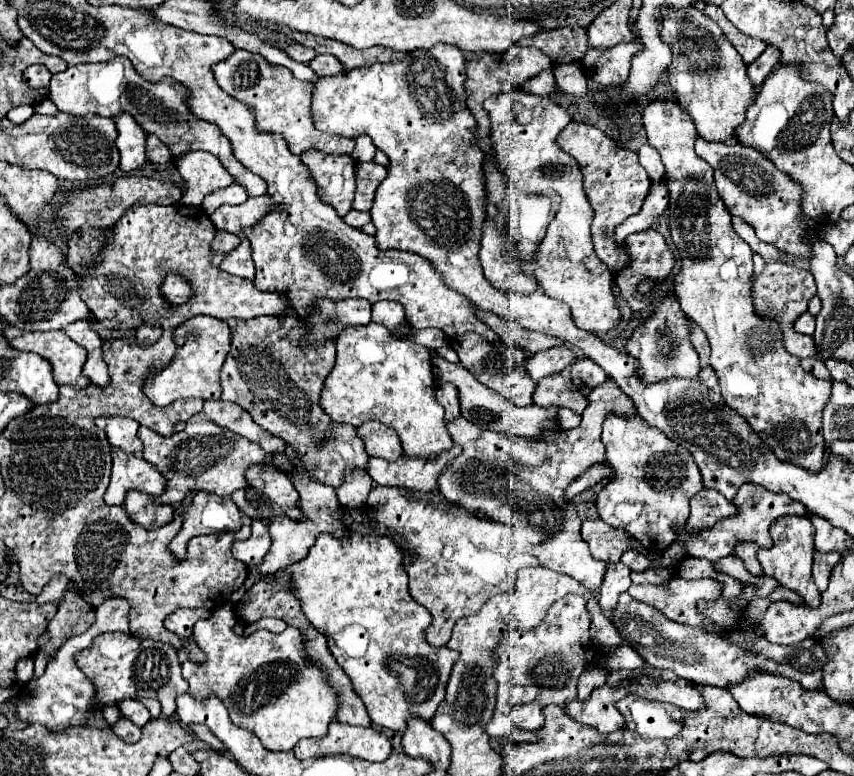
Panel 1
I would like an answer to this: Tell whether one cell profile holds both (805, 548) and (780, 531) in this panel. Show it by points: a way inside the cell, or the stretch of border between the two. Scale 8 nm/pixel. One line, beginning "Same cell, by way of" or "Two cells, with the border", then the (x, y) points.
Same cell, by way of (797, 526), (783, 521)

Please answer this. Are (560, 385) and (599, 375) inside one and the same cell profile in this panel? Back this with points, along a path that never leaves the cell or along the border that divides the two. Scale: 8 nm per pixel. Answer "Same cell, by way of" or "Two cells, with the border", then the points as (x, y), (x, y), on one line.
Two cells, with the border (568, 374), (572, 379), (572, 382), (575, 384), (575, 387), (577, 387), (577, 389), (579, 389), (579, 391), (583, 395), (588, 396)

